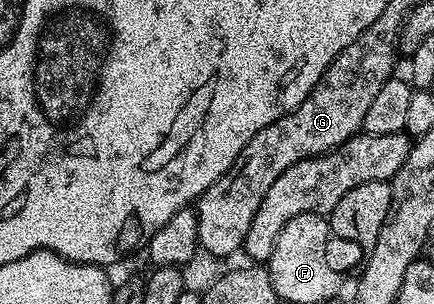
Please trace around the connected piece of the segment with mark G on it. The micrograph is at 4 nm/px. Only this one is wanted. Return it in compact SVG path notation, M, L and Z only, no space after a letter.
M381 20L373 21L365 33L361 33L347 49L340 51L340 55L334 57L334 62L327 67L326 74L316 83L306 101L300 103L300 107L296 107L291 113L285 113L280 119L276 119L268 127L252 135L252 139L240 151L230 170L220 179L216 179L212 187L203 191L196 202L198 243L203 250L207 249L214 257L226 257L237 249L239 252L246 244L248 227L252 227L252 219L260 203L264 203L264 195L268 195L268 187L272 187L272 183L280 179L285 169L300 163L306 157L320 157L332 153L345 141L350 141L363 132L364 115L368 115L372 99L376 99L380 87L384 87L384 83L390 80L395 72L394 45L396 49L400 41L400 29L397 24L395 26L382 24Z

